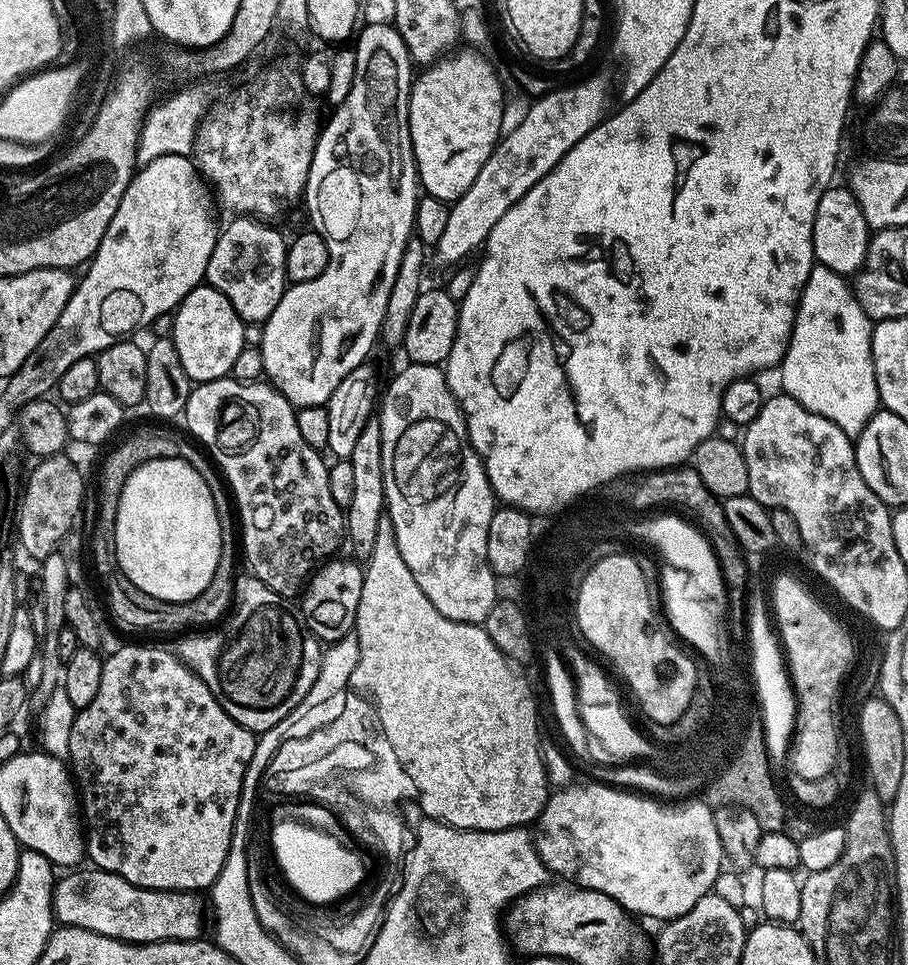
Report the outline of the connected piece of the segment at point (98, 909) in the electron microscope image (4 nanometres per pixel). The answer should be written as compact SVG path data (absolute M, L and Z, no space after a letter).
M95 866L87 867L69 871L69 876L61 875L55 881L52 914L61 925L85 928L103 936L112 936L121 942L135 942L140 946L161 940L201 939L200 900L195 891L139 888L118 874Z

